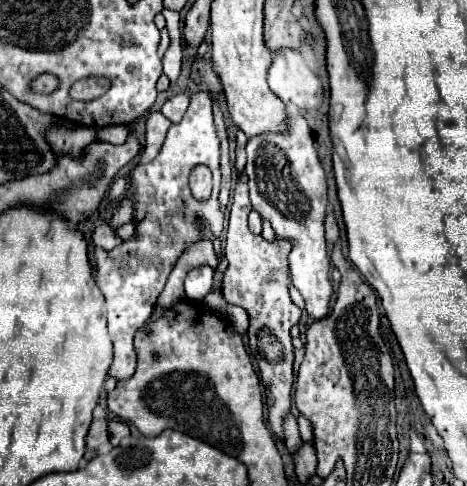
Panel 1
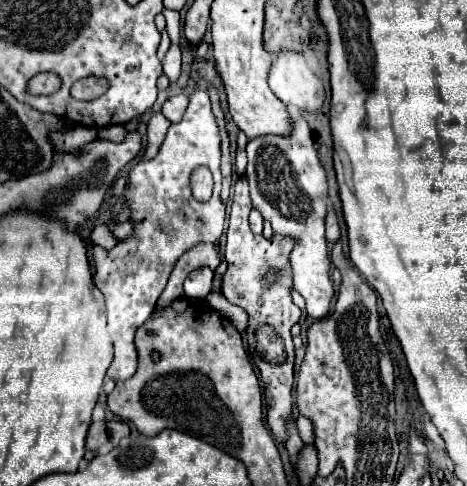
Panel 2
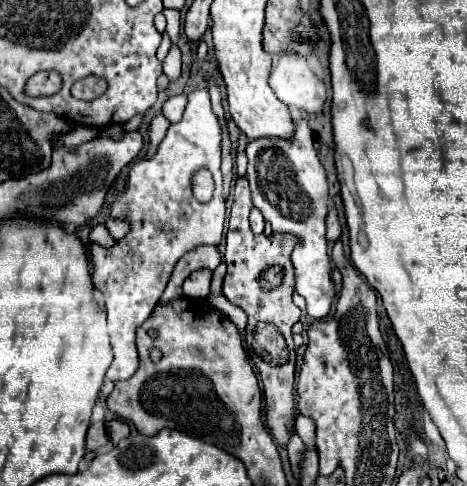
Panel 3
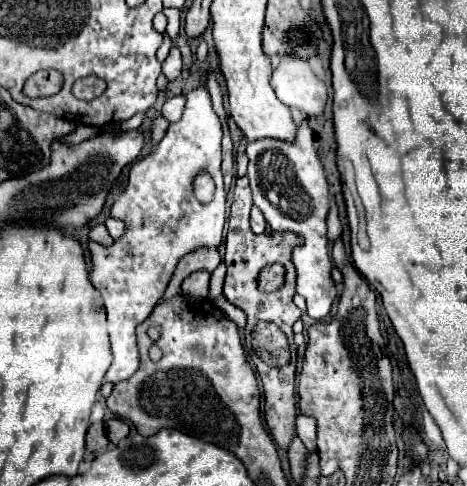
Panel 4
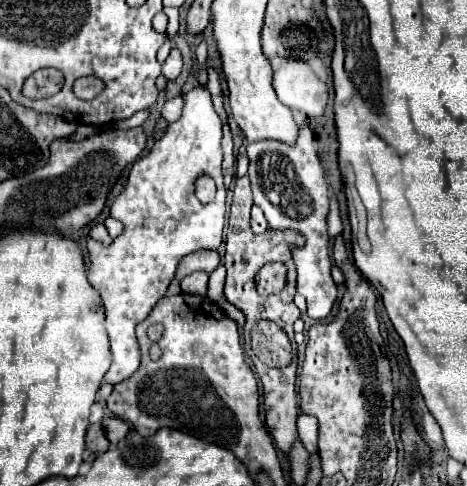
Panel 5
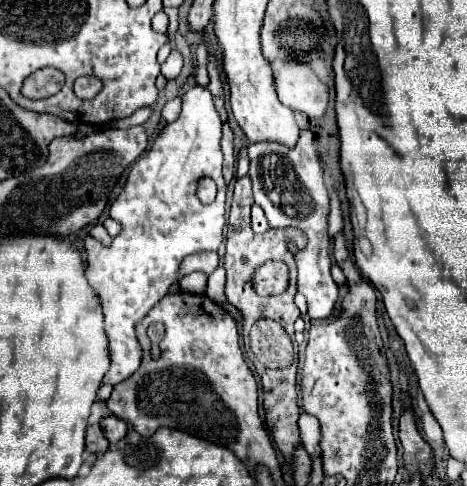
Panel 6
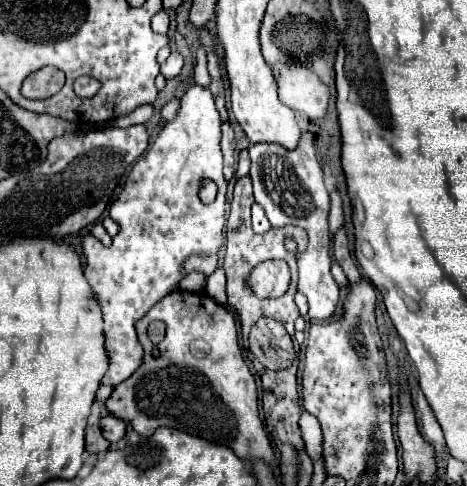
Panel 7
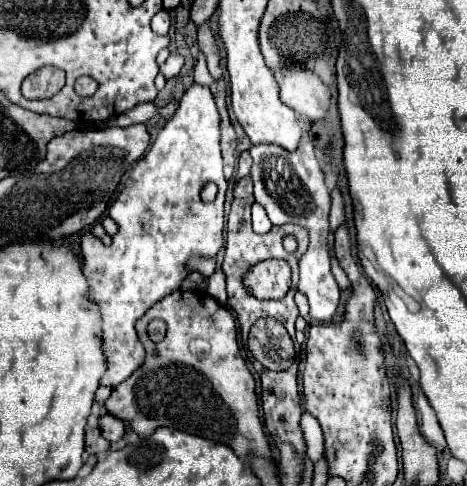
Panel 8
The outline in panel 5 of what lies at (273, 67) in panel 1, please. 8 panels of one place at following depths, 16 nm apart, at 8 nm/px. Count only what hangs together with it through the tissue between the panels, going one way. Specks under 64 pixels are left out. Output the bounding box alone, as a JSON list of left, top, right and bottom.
[272,56,328,118]

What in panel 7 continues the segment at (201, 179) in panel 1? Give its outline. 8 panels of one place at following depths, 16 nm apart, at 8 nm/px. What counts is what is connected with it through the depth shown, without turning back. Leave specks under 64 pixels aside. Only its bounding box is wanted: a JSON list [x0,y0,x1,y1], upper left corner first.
[198,180,217,204]

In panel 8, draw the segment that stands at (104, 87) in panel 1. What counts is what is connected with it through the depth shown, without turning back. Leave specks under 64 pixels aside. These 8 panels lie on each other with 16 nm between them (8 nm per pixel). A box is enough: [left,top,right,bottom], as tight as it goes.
[74,76,98,96]

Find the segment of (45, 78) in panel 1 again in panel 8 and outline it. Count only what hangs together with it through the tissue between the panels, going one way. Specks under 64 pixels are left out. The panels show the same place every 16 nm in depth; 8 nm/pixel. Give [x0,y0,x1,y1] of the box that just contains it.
[22,66,64,98]

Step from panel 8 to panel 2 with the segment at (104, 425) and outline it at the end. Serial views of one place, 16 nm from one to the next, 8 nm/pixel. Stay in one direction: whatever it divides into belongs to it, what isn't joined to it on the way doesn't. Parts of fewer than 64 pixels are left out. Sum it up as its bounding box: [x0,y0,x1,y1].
[108,420,130,446]

